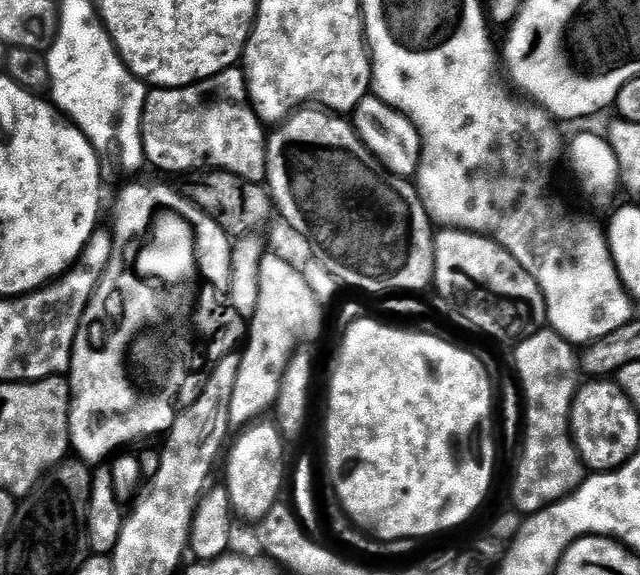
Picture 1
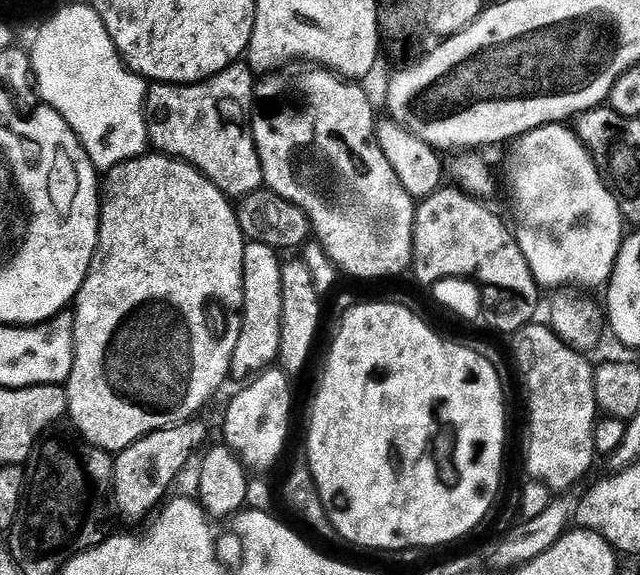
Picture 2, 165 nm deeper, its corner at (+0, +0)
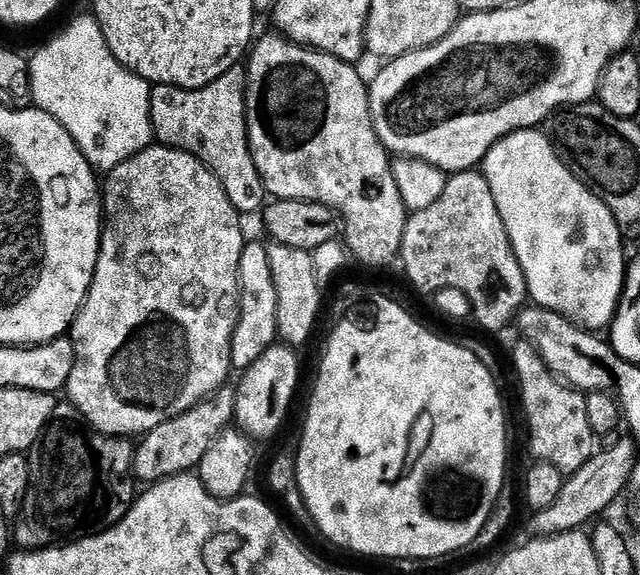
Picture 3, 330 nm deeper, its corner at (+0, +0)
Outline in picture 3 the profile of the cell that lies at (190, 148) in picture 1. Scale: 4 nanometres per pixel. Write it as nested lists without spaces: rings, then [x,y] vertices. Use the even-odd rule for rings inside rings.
[[[243,67],[232,68],[222,78],[205,88],[179,88],[176,84],[158,84],[152,88],[152,131],[155,139],[165,148],[178,148],[199,158],[214,173],[218,182],[226,190],[230,202],[237,212],[259,213],[266,204],[264,183],[258,174],[258,166],[252,157],[252,147],[248,145],[248,74]]]

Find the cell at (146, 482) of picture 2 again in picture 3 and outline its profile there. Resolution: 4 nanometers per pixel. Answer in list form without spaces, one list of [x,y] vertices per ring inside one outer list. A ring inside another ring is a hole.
[[[225,386],[220,388],[217,392],[212,393],[212,395],[205,398],[205,400],[199,400],[190,410],[186,410],[166,422],[162,422],[162,426],[154,426],[154,430],[147,432],[143,439],[139,441],[141,444],[137,443],[135,445],[135,479],[140,482],[145,480],[145,485],[151,486],[171,476],[182,476],[199,469],[202,458],[206,458],[206,450],[210,450],[212,443],[233,423],[236,415],[236,394],[237,389],[235,387],[231,388],[231,386]]]

